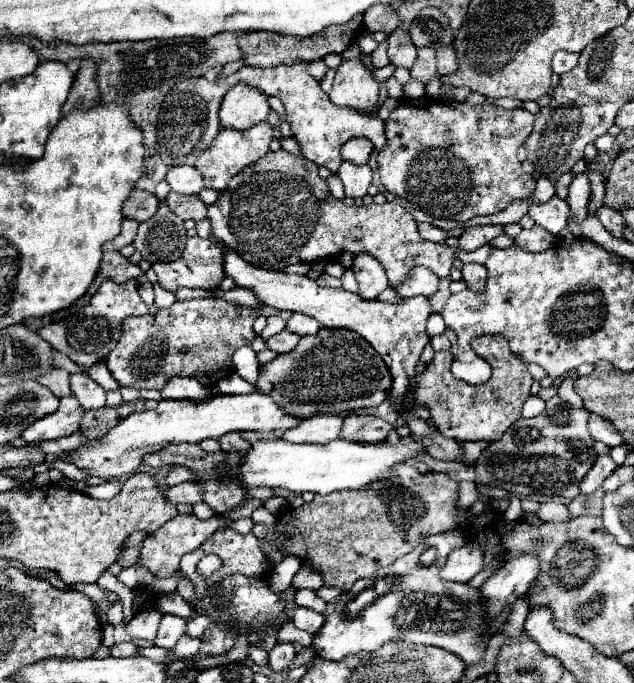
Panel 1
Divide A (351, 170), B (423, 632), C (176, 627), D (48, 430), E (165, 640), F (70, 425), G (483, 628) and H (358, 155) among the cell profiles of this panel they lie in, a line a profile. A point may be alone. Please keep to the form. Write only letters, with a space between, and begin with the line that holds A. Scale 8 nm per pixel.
A
B G
C E
D F
H

